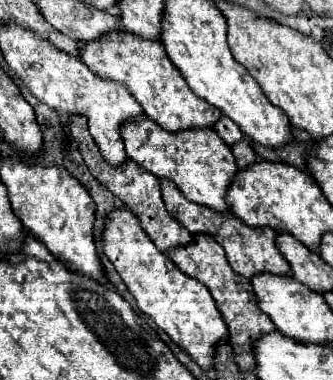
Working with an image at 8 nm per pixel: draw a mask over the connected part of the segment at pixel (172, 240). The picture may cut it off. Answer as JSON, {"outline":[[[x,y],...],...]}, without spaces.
{"outline":[[[69,117],[69,129],[71,129],[71,135],[79,141],[79,151],[83,155],[83,161],[85,165],[89,167],[89,171],[93,173],[93,177],[105,185],[139,221],[141,221],[141,227],[143,231],[151,237],[151,241],[157,245],[159,251],[167,253],[169,249],[175,249],[175,247],[185,247],[185,245],[191,245],[193,243],[193,235],[179,223],[175,221],[167,209],[165,209],[165,203],[163,203],[163,195],[161,195],[161,181],[157,177],[153,177],[151,173],[145,173],[145,169],[141,169],[135,161],[129,161],[129,165],[125,165],[125,169],[113,169],[111,165],[107,165],[87,129],[87,121],[85,117]]]}

